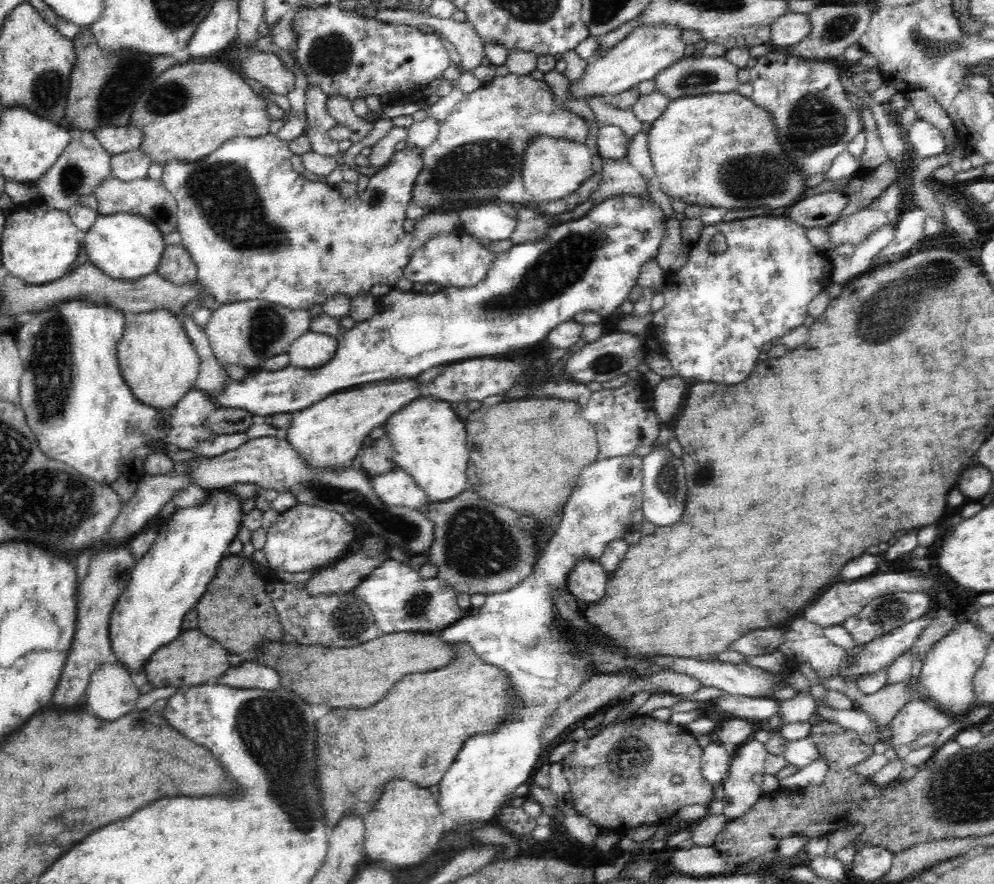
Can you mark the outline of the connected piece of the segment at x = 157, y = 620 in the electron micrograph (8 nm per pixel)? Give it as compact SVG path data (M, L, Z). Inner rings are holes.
M219 487L208 489L210 500L204 506L178 510L162 524L154 544L135 562L134 568L131 569L130 582L114 605L109 624L113 655L138 674L143 672L143 666L158 648L180 636L184 617L195 608L200 597L206 592L220 561L228 555L228 546L237 537L240 518L244 518L240 512L240 502Z

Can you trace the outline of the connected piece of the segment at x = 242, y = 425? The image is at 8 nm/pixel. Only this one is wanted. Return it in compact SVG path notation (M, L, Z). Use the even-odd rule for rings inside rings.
M219 407L216 412L212 412L210 416L204 420L204 425L218 434L238 434L245 432L254 424L257 417L250 414L248 411L234 407Z

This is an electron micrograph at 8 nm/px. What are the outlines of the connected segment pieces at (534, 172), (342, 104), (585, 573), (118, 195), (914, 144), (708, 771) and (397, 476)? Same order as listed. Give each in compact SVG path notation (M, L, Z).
M539 133L527 141L523 149L522 176L530 203L566 198L595 172L592 169L592 151L586 144Z
M341 94L328 96L326 109L328 109L328 113L334 117L336 124L345 126L348 133L359 133L360 138L368 136L368 132L370 132L374 126L375 119L365 120L364 117L356 116L352 111L351 100L348 100L345 96L341 96Z
M589 555L578 557L565 578L568 590L582 602L590 604L606 592L605 569L600 560Z
M113 173L107 175L100 181L91 193L96 197L98 202L98 214L106 216L107 213L114 212L132 212L141 213L142 216L148 217L160 229L162 236L170 234L177 230L178 224L178 207L177 200L166 190L163 181L140 178L136 180L124 181L113 176Z
M916 119L908 128L904 129L905 141L920 158L936 156L946 150L944 135L926 120Z
M712 739L701 755L701 774L709 784L718 786L727 779L731 760L732 754L725 746Z
M402 469L371 476L371 486L378 498L390 506L419 509L429 503L427 494Z

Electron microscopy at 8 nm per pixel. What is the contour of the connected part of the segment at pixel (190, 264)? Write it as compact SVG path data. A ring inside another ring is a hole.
M182 243L164 247L157 273L177 286L190 286L198 282L196 263Z

